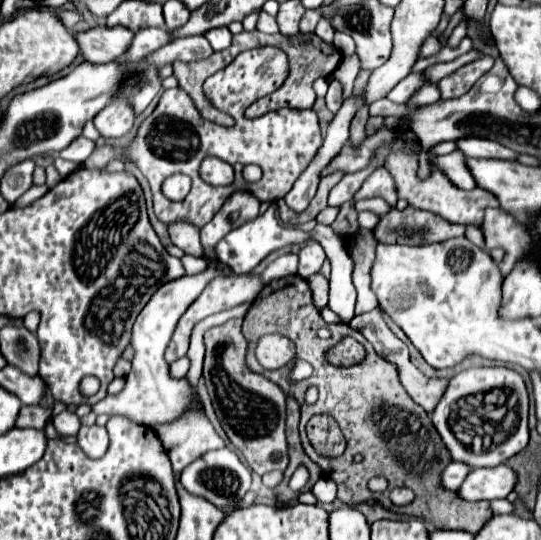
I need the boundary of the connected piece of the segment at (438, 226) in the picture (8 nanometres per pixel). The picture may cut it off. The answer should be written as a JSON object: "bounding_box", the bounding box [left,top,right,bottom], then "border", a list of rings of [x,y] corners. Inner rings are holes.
{"bounding_box":[373,205,463,245],"border":[[[411,205],[403,211],[397,207],[389,209],[379,217],[377,227],[373,229],[375,241],[387,245],[431,245],[463,235],[463,225],[449,223],[431,211],[415,209]]]}

